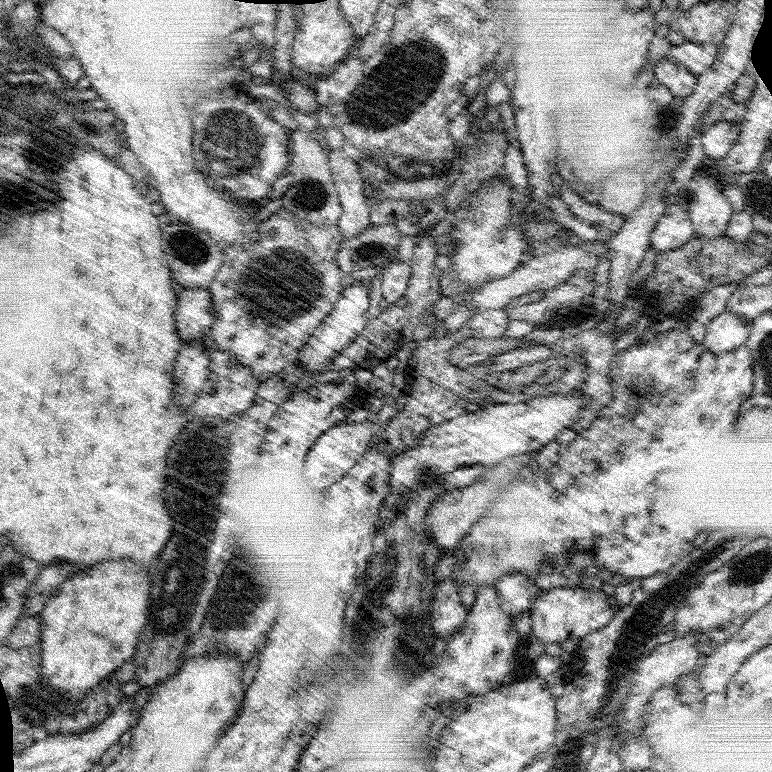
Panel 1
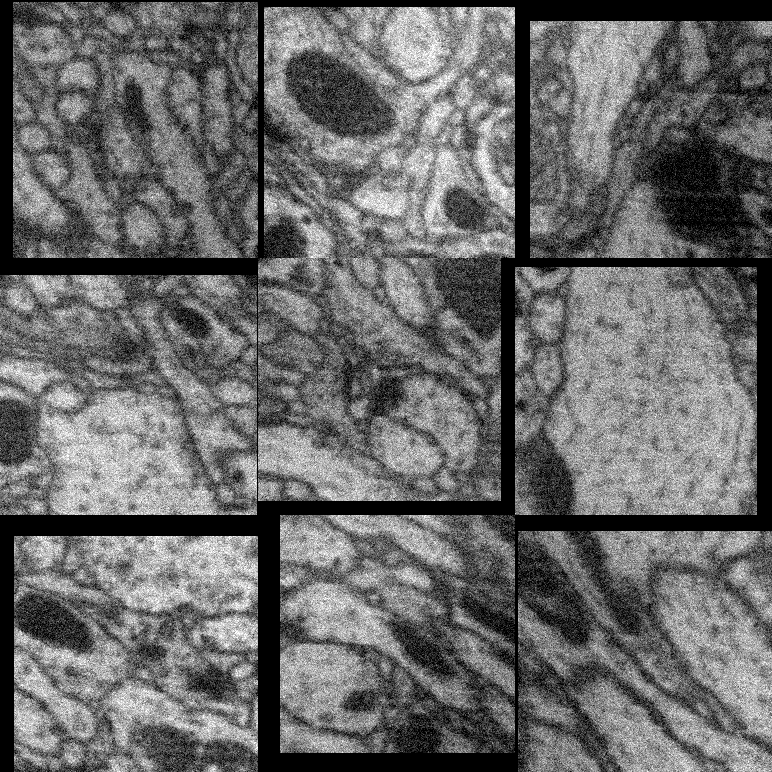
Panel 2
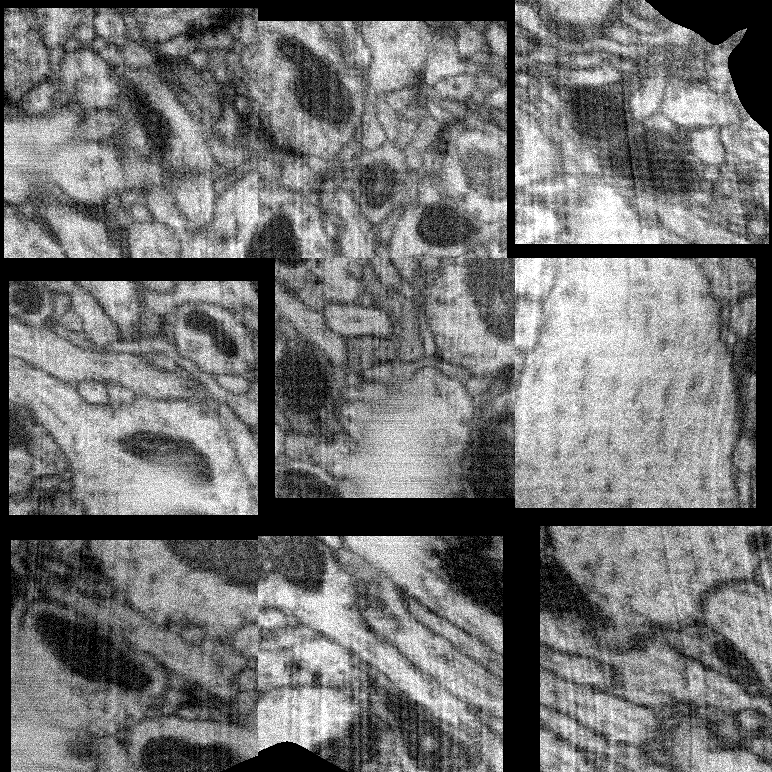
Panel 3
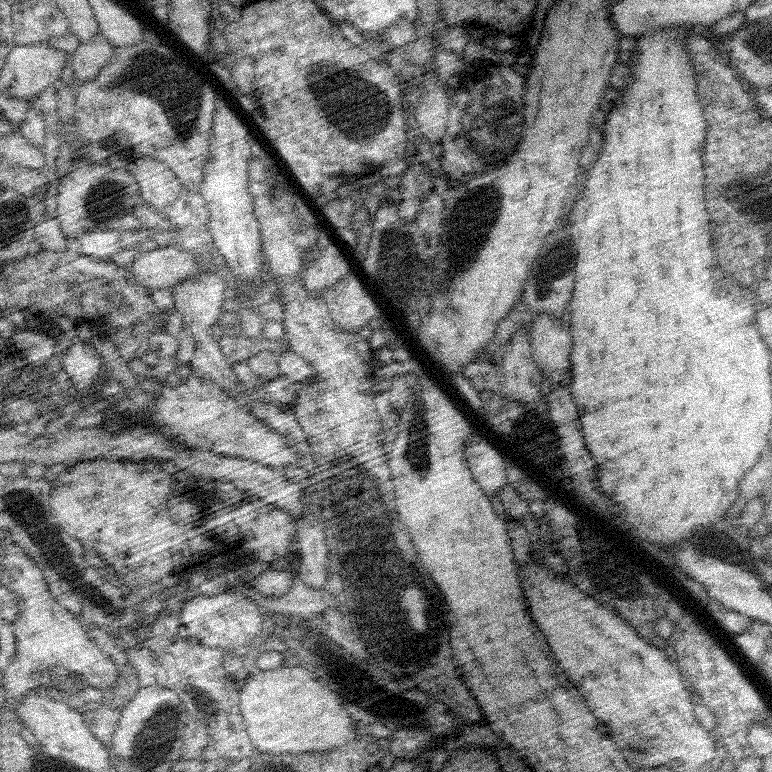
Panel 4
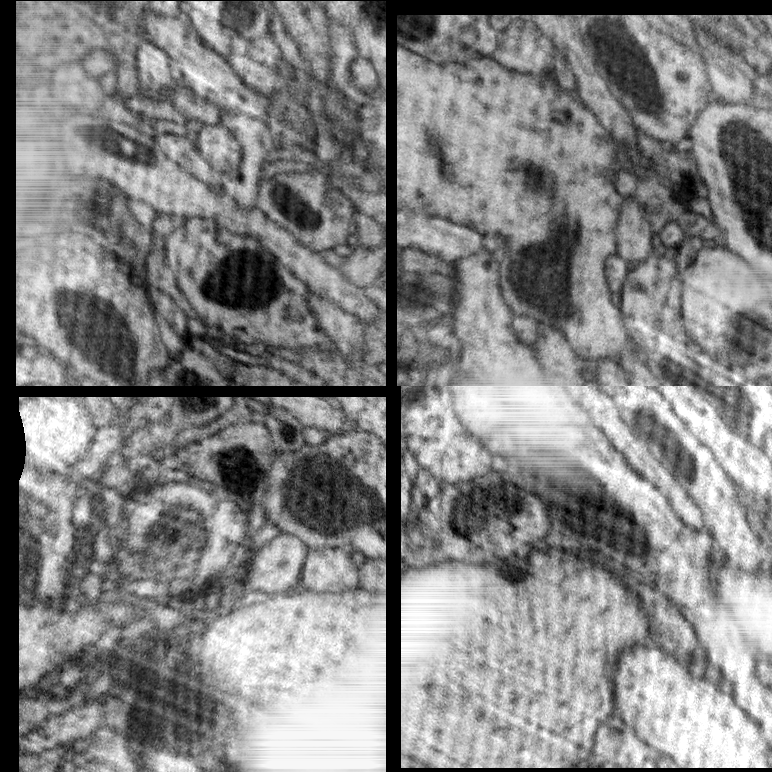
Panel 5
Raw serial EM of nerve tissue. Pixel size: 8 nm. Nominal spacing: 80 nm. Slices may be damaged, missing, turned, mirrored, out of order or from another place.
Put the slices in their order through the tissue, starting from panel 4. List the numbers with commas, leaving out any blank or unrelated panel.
4, 1, 2, 5, 3

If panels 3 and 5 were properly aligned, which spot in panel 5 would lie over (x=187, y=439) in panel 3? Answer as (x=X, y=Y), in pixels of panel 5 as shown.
(x=423, y=179)

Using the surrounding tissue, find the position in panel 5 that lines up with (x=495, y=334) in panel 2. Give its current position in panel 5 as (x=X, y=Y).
(x=375, y=516)

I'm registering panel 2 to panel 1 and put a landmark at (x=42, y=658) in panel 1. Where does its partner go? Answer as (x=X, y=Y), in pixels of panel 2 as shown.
(x=770, y=664)

